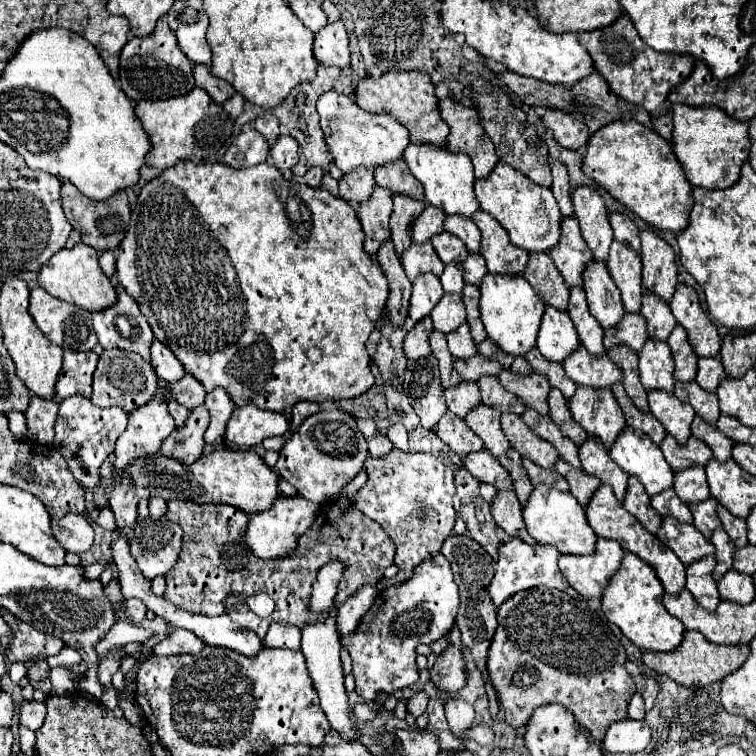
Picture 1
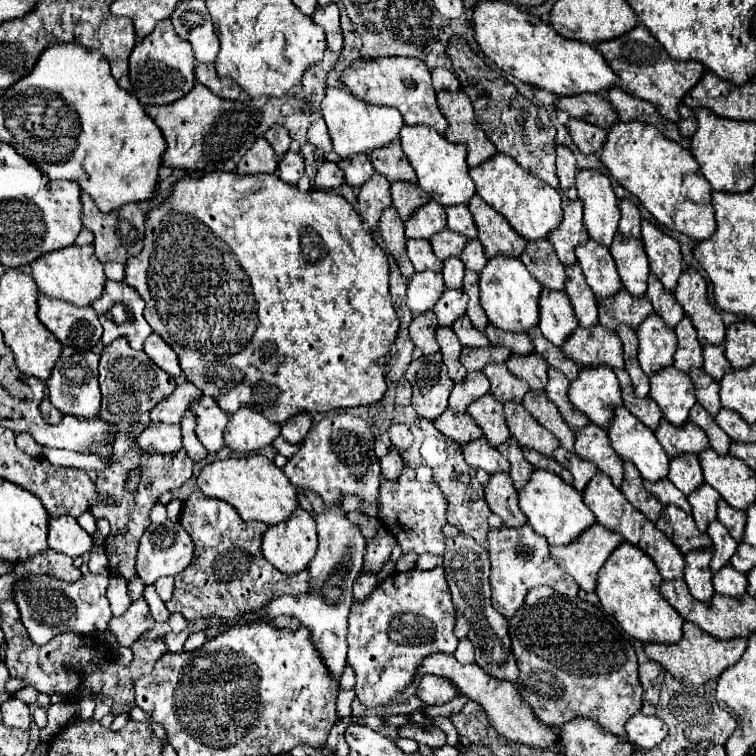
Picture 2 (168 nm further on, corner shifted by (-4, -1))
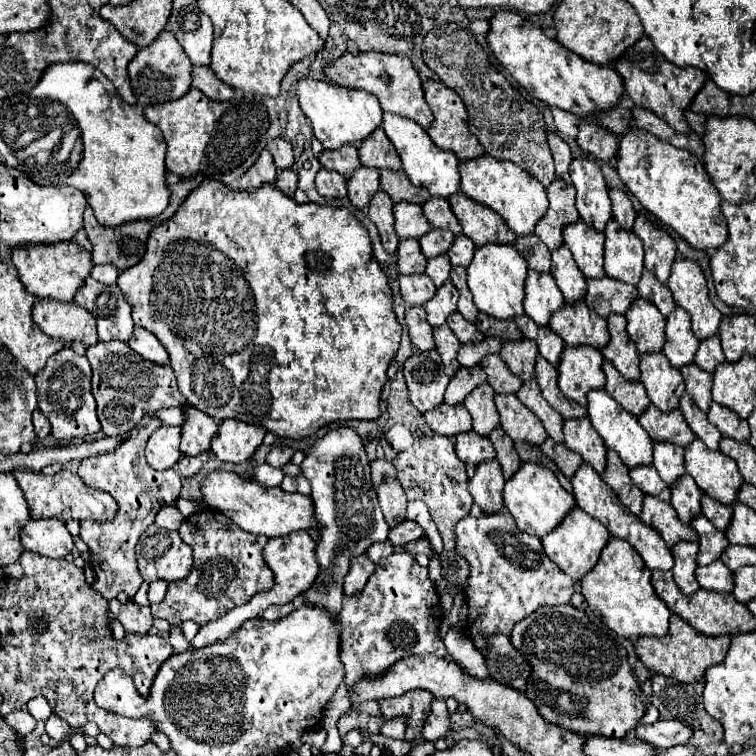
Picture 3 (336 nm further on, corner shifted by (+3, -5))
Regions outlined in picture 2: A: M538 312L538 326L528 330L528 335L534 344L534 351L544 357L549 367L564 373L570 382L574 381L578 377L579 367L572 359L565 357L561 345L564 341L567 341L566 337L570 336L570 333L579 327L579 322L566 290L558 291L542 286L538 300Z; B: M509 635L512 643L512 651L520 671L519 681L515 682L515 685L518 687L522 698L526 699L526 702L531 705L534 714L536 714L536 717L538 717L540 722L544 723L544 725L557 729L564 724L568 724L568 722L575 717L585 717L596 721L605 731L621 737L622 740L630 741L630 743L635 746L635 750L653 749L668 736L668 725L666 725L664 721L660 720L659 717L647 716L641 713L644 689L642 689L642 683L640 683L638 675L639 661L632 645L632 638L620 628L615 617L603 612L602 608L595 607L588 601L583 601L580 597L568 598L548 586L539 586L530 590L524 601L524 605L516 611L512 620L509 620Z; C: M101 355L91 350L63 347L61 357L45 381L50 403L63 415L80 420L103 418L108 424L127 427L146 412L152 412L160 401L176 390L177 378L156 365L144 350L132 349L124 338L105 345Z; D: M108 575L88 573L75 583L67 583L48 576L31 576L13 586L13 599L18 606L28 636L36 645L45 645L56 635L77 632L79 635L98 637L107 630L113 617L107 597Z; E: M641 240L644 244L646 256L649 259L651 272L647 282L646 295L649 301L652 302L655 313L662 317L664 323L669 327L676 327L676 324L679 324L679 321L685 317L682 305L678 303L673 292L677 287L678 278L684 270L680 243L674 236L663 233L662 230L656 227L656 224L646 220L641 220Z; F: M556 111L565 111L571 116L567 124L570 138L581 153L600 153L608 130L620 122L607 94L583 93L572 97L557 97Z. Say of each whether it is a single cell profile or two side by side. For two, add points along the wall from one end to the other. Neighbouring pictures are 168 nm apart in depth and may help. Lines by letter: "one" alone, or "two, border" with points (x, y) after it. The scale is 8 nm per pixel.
A: two, border (538, 326), (539, 331), (546, 338), (560, 347)
B: two, border (639, 711), (624, 726), (627, 739)
C: two, border (99, 356), (98, 387), (99, 417)
D: one
E: two, border (651, 274), (668, 290), (672, 291)
F: two, border (571, 118), (581, 118), (607, 130)

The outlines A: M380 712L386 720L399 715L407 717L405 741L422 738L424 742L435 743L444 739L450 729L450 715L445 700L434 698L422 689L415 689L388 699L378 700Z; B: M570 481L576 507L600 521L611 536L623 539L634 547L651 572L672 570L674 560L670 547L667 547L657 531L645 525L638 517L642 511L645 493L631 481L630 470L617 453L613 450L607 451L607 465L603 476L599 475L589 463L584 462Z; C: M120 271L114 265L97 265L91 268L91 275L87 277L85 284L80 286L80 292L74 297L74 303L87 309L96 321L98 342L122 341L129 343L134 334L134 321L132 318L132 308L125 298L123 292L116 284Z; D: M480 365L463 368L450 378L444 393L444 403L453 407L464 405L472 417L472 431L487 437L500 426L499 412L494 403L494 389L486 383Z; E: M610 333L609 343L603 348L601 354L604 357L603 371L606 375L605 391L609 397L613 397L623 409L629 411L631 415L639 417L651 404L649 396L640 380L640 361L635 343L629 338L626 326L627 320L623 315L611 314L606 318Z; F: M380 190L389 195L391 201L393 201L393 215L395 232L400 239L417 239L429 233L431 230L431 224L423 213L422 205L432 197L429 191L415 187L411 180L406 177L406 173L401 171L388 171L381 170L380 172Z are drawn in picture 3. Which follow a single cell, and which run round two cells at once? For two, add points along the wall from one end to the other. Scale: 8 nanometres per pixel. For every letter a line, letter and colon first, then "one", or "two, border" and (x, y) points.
A: two, border (434, 698), (429, 705), (428, 716), (422, 724), (422, 737)
B: two, border (602, 476), (602, 479), (614, 492), (618, 500), (630, 512), (638, 515)
C: two, border (89, 276), (105, 284), (116, 284)
D: two, border (485, 382), (473, 388), (464, 397), (462, 404)
E: two, border (604, 360), (607, 359), (625, 379), (639, 380)
F: two, border (393, 203), (407, 200), (409, 202), (417, 202), (421, 206)

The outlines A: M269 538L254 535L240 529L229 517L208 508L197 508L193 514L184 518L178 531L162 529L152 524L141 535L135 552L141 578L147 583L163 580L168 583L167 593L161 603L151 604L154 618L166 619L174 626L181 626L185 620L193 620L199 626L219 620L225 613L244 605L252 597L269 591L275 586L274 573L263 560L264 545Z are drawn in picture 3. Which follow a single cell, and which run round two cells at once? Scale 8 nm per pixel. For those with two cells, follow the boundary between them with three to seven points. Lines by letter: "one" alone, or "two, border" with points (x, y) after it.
A: two, border (178, 531), (180, 538), (190, 548), (193, 559), (187, 576), (168, 583)

